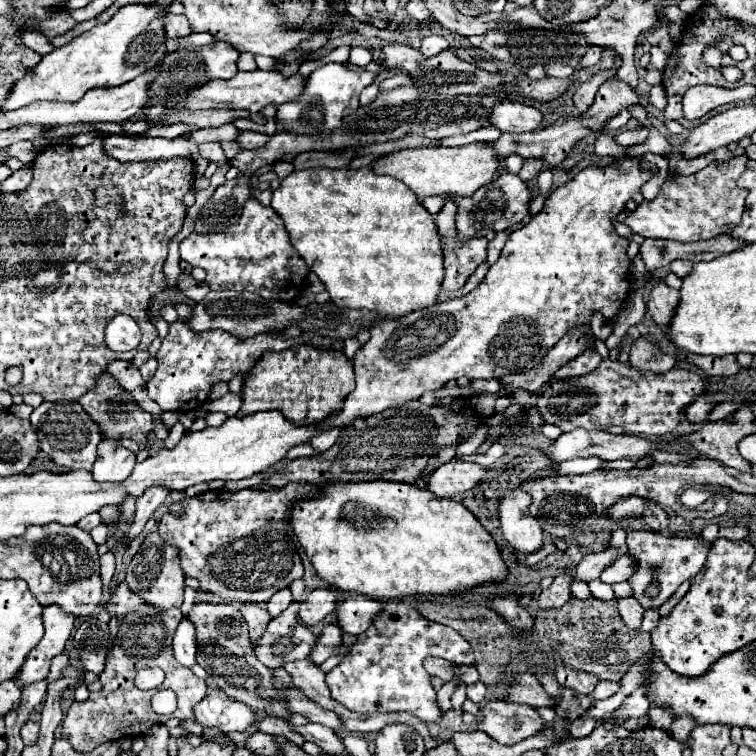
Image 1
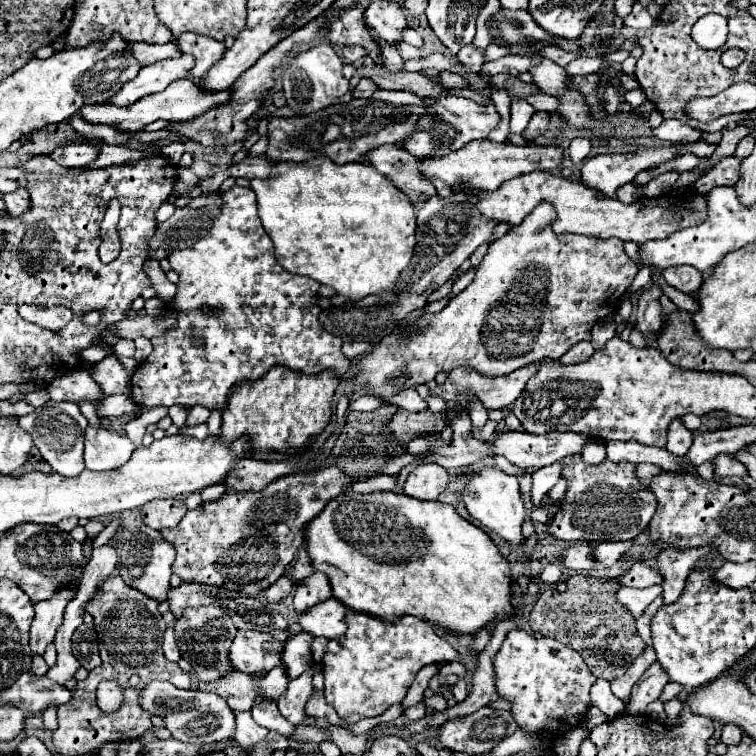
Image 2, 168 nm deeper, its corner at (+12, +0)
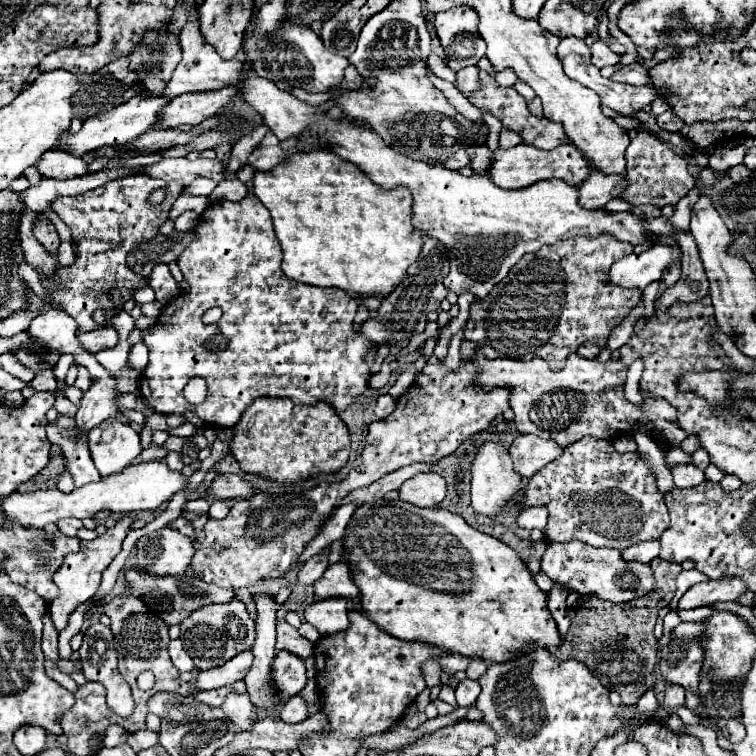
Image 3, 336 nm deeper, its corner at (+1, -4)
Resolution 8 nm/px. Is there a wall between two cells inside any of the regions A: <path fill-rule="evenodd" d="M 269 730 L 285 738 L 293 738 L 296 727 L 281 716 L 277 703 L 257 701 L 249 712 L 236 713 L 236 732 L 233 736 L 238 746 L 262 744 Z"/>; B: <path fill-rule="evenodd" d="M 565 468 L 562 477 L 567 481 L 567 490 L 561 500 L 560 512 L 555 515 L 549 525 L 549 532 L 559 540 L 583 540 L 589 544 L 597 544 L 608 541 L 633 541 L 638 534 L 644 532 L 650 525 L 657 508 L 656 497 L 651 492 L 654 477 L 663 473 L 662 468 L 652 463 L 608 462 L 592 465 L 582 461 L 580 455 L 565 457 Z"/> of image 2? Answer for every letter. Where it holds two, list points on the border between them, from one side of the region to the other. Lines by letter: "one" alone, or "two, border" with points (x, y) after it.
A: two, border (251, 711), (252, 719), (268, 731)
B: two, border (636, 464), (634, 468), (636, 480), (643, 487), (650, 489)

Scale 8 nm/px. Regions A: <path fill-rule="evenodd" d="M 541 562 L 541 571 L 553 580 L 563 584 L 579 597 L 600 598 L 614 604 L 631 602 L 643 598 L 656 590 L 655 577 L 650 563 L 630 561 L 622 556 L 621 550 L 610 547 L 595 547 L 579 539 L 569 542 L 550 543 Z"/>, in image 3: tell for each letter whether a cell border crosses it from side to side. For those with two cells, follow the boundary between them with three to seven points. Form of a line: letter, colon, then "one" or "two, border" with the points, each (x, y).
A: one

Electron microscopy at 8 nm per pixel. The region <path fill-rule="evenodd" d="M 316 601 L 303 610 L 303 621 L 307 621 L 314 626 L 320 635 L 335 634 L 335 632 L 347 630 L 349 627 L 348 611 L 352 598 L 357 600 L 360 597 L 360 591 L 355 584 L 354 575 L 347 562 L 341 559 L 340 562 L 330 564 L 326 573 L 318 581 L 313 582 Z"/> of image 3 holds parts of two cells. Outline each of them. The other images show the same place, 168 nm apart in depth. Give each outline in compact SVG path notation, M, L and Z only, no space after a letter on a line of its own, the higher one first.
M343 559L340 562L330 564L323 577L313 582L312 587L318 600L338 597L353 601L352 598L357 600L360 597L352 570Z
M346 598L316 599L315 602L305 606L303 621L314 626L320 635L335 634L347 630L349 627L348 611L350 600Z

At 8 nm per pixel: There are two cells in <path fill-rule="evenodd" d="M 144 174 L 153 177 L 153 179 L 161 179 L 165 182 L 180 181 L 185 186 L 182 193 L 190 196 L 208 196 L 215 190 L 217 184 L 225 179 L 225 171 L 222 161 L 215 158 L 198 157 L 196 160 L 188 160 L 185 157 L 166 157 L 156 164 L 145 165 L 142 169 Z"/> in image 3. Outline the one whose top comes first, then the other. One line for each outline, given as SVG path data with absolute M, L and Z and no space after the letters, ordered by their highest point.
M166 157L156 164L145 165L142 171L153 179L161 179L165 182L180 181L184 186L199 177L210 178L219 183L225 179L226 173L221 160L201 157L196 160Z
M199 177L190 184L186 185L182 190L182 193L190 196L208 196L215 190L218 182L211 180L210 178Z

